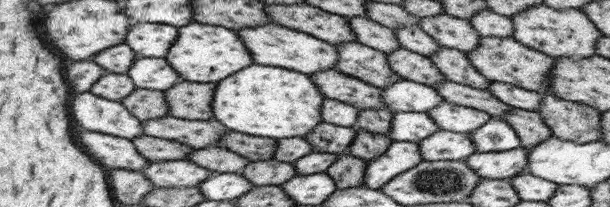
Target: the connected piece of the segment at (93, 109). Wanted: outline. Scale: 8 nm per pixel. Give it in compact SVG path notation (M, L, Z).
M88 92L74 95L70 99L70 115L75 127L128 140L142 134L141 121L130 115L120 102Z

